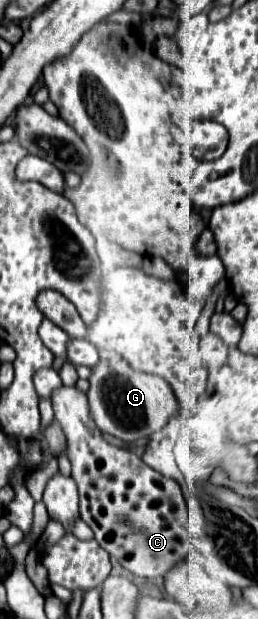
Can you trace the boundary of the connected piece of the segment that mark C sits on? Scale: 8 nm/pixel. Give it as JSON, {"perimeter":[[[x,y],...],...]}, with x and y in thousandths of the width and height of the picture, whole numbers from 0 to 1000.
{"perimeter":[[[236,622],[229,628],[205,632],[198,648],[205,648],[213,677],[229,680],[229,687],[244,690],[244,696],[252,696],[252,703],[260,703],[260,716],[267,716],[260,738],[267,738],[267,745],[275,745],[275,751],[283,751],[275,771],[291,774],[291,780],[298,780],[298,787],[306,787],[314,838],[360,855],[376,877],[384,877],[430,900],[446,900],[492,922],[508,922],[508,926],[531,929],[531,932],[562,932],[562,935],[578,935],[578,932],[632,932],[663,916],[678,916],[686,903],[694,903],[702,897],[725,897],[725,890],[733,890],[733,871],[740,871],[740,864],[733,864],[733,858],[725,858],[725,816],[717,816],[717,809],[709,809],[709,796],[702,796],[694,780],[671,777],[671,774],[632,771],[624,764],[609,764],[601,758],[585,758],[578,751],[562,751],[562,748],[547,745],[547,738],[531,738],[523,732],[508,732],[508,729],[492,729],[492,725],[461,725],[461,722],[446,722],[446,719],[422,719],[422,716],[391,706],[391,696],[368,690],[368,683],[353,683],[353,670],[345,670],[345,658],[337,658],[337,641],[329,641],[329,635],[314,635],[298,625]]]}

